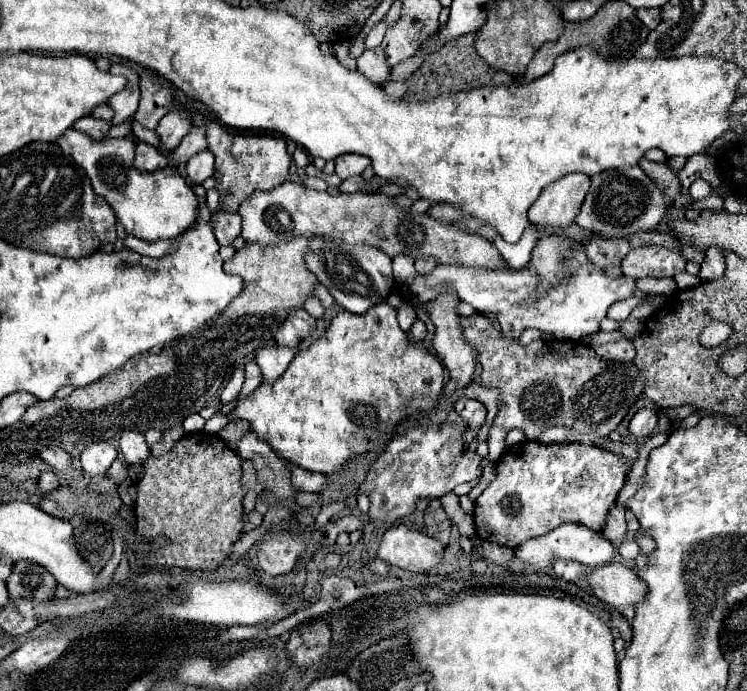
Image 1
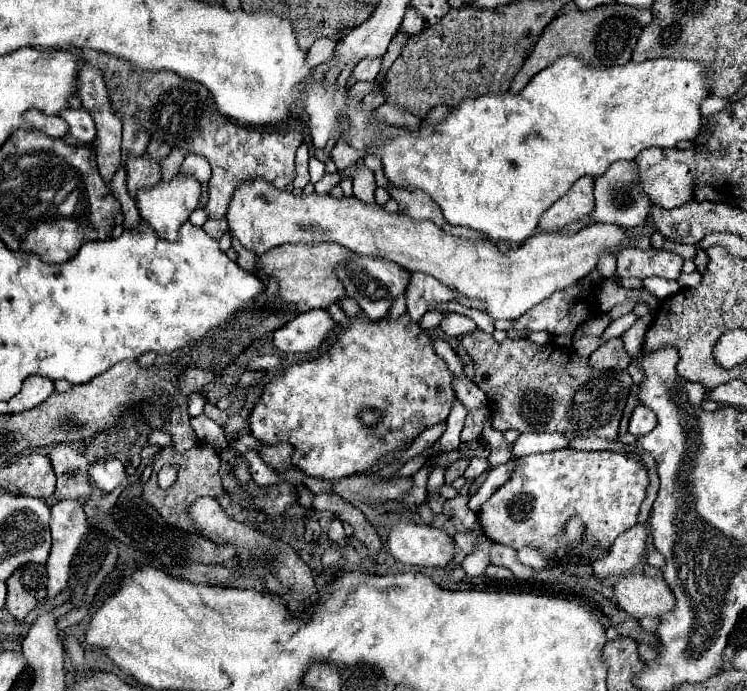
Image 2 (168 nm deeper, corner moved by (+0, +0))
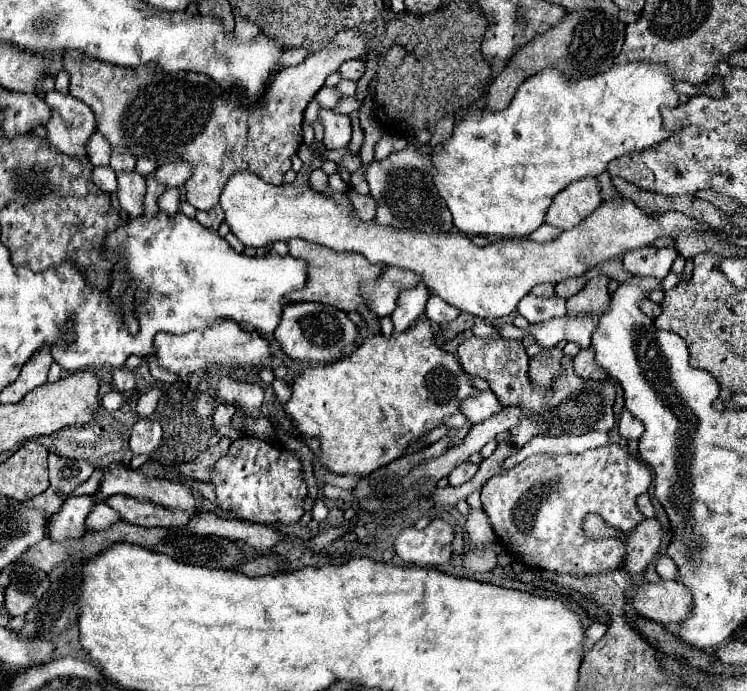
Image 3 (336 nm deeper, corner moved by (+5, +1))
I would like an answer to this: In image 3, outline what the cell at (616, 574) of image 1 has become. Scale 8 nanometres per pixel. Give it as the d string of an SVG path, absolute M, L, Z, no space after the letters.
M676 580L648 582L636 588L632 604L638 614L658 624L684 622L692 616L692 594Z

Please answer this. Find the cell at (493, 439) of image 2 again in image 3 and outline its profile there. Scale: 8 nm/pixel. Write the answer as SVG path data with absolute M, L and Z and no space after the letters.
M486 390L486 392L478 392L476 396L464 400L460 408L462 408L462 414L466 414L466 418L472 424L478 424L478 422L484 422L486 418L498 414L502 410L502 404L490 390Z

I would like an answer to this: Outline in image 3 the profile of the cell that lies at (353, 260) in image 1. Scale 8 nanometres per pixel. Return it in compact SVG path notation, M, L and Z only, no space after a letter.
M388 266L380 274L380 278L376 278L376 282L366 282L362 286L362 294L370 310L374 310L378 316L390 316L396 306L398 294L406 288L416 288L420 282L422 278L412 270Z

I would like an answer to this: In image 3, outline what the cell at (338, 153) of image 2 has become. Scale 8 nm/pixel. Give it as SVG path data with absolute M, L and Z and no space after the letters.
M320 108L318 110L318 118L320 118L322 126L324 126L324 146L328 150L344 148L350 142L350 136L352 136L350 116L336 114L332 110Z

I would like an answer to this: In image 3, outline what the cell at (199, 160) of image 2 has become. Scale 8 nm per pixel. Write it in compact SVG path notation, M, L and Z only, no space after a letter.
M186 162L162 164L156 168L154 176L166 188L180 188L188 180L188 176L192 176L192 164L186 164Z

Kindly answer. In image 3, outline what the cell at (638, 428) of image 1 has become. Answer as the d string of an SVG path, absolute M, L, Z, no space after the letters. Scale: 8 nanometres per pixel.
M622 410L618 430L620 430L622 438L626 438L626 440L630 440L630 438L638 440L642 436L642 432L644 432L644 424L640 420L636 420L628 410Z

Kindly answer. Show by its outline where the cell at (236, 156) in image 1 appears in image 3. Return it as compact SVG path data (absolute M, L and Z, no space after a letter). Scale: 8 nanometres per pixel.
M356 30L338 32L328 48L310 54L304 62L296 66L286 66L280 68L276 74L272 74L264 90L264 96L252 104L246 104L244 100L232 100L240 96L230 94L234 90L222 88L206 74L196 72L168 74L156 66L152 72L152 64L148 66L142 64L138 68L114 66L108 62L100 62L96 58L88 58L78 50L64 52L64 70L70 74L70 94L92 108L92 112L96 114L98 132L104 134L104 138L112 144L112 148L130 152L136 158L142 156L154 158L158 164L174 160L190 162L194 166L194 172L184 184L186 200L198 210L210 210L210 206L218 204L224 184L236 172L252 172L268 184L282 184L282 176L292 166L290 158L294 156L294 152L302 142L302 118L308 102L324 86L326 76L336 72L342 62L352 58L364 58L368 52L366 44L368 44L366 34L360 34Z

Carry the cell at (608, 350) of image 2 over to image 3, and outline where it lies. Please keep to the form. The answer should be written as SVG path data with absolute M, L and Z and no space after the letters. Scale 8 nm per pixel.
M586 348L586 350L580 350L576 356L574 356L574 372L582 378L588 378L590 372L594 372L598 366L594 362L594 350L592 348Z

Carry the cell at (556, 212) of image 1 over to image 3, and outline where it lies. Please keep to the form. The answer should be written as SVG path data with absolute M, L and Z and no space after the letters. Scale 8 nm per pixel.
M596 178L576 180L554 196L546 212L546 224L552 224L560 230L570 230L588 218L600 204L602 196Z

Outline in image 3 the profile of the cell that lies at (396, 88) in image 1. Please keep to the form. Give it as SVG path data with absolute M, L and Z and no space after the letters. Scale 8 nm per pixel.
M342 96L342 98L338 100L334 112L338 112L338 114L352 114L352 112L358 110L358 108L360 108L360 102L358 102L356 98L346 98L346 96Z

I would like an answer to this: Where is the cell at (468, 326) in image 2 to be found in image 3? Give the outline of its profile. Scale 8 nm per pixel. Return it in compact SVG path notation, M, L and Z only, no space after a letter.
M474 320L474 336L478 336L478 338L500 338L500 334L498 334L498 330L496 328L492 328L490 324L486 324L484 320Z

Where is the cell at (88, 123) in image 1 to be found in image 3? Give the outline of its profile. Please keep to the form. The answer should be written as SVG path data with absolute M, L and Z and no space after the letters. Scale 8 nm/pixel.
M58 90L46 92L44 100L52 110L46 124L48 142L66 156L86 158L86 144L96 132L94 112L78 98Z

